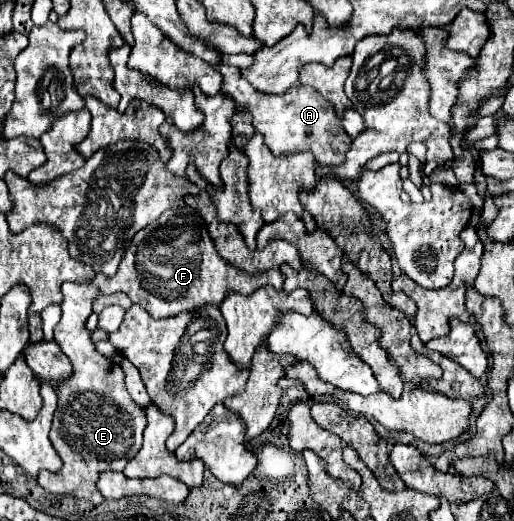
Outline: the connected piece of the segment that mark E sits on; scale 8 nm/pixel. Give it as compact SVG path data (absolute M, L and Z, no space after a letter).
M65 282L61 286L61 320L55 326L55 342L71 360L73 372L57 384L59 404L53 414L49 440L63 460L57 474L39 474L37 482L53 494L71 494L93 504L101 504L103 496L97 490L97 476L105 470L123 470L125 464L139 452L141 434L147 424L145 410L133 402L125 388L124 372L119 364L101 356L91 342L91 332L85 328L91 316L91 304L97 298L93 284Z

